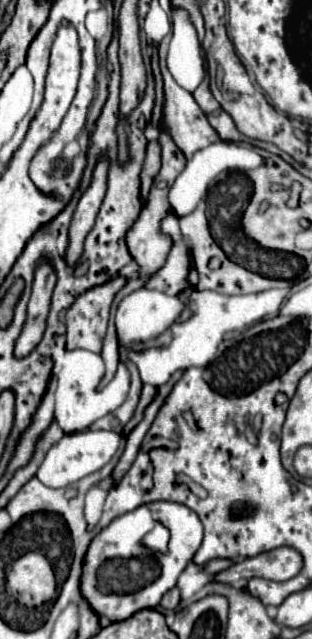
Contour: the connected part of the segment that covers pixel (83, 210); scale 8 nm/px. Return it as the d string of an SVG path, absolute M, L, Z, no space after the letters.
M99 158L93 170L91 184L77 202L77 208L69 226L69 248L67 248L69 266L73 266L83 254L83 242L95 224L95 216L107 192L107 172L109 172L109 160Z

